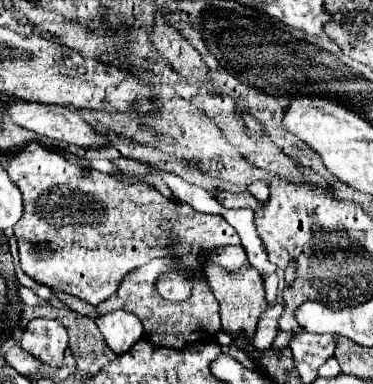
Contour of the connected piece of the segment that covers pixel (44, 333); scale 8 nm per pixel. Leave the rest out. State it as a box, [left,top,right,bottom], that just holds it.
[20,319,68,367]

